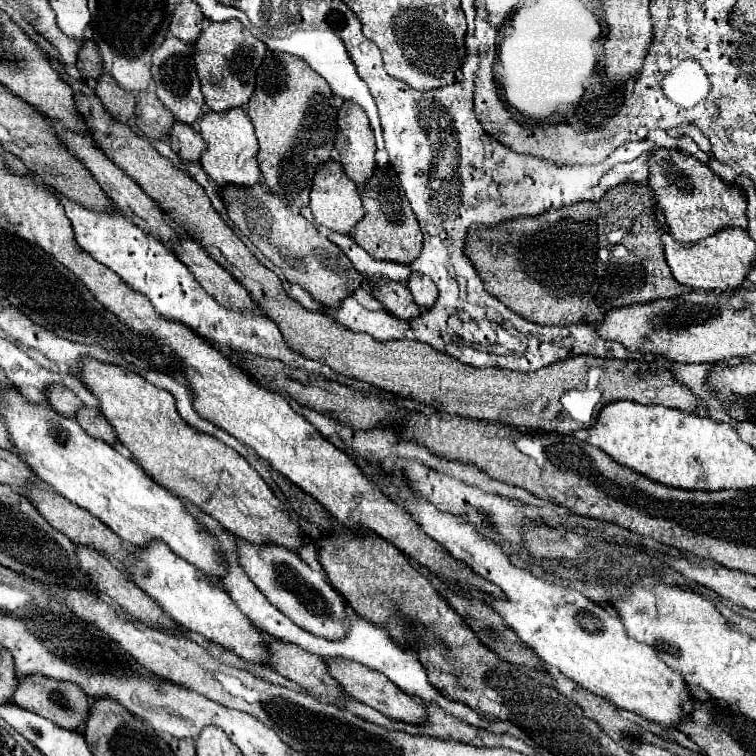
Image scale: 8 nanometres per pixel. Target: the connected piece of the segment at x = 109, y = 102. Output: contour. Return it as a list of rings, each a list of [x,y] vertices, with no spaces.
[[[101,74],[101,78],[97,78],[95,94],[99,96],[105,110],[113,118],[117,118],[121,122],[127,122],[133,116],[135,94],[129,94],[127,90],[121,90],[121,86],[117,86],[117,82],[113,82],[113,78],[109,78],[109,74]]]

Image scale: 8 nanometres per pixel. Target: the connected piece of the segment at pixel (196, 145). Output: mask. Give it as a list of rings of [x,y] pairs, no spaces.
[[[181,122],[173,124],[169,142],[171,148],[181,156],[181,160],[199,160],[201,152],[207,148],[201,134],[193,126],[185,126]]]

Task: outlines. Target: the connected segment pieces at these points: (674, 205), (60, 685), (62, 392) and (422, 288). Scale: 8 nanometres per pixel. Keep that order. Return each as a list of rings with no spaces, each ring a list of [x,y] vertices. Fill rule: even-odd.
[[[655,148],[647,160],[649,166],[649,188],[655,192],[657,206],[665,214],[669,232],[675,240],[691,244],[695,240],[707,238],[721,228],[739,226],[747,228],[747,196],[745,192],[721,180],[707,164],[699,162],[695,156],[683,150]]]
[[[29,674],[17,680],[17,690],[13,694],[13,702],[25,710],[31,710],[43,718],[53,720],[57,726],[79,730],[89,712],[87,694],[73,682],[57,682],[55,678],[45,678],[43,674]]]
[[[49,384],[47,402],[51,404],[53,410],[57,410],[59,414],[67,414],[67,416],[75,416],[75,412],[83,406],[77,394],[61,384]]]
[[[413,274],[407,280],[407,288],[421,310],[433,306],[433,300],[437,298],[437,286],[431,282],[431,278],[425,278],[423,274]]]

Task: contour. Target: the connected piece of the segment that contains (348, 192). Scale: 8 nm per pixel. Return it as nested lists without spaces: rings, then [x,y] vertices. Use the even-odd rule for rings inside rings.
[[[335,160],[321,162],[321,166],[317,166],[317,174],[313,176],[309,206],[311,206],[315,222],[319,222],[321,226],[325,226],[329,230],[341,232],[341,234],[351,234],[353,226],[363,218],[363,204],[359,198],[359,188],[345,174],[343,166]]]

